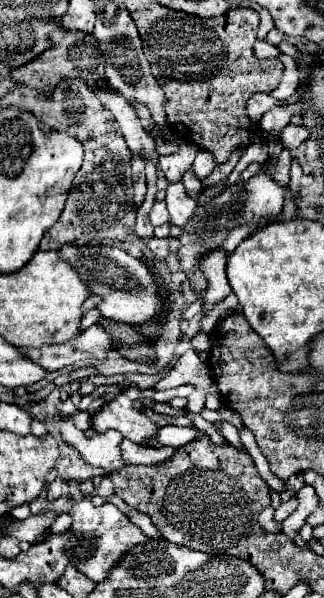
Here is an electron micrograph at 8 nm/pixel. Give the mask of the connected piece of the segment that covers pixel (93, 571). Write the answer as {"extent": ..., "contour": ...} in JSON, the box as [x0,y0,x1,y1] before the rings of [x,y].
{"extent":[69,499,147,581],"contour":[[[81,499],[77,501],[69,515],[73,517],[73,523],[71,523],[71,533],[75,533],[79,537],[79,547],[87,553],[85,559],[77,559],[75,557],[75,549],[71,549],[71,559],[73,559],[73,565],[77,567],[77,571],[81,571],[83,575],[87,575],[89,579],[93,581],[103,581],[107,571],[121,559],[121,555],[137,545],[137,543],[145,543],[147,537],[143,535],[143,531],[133,525],[115,505],[111,503],[103,503],[101,507],[95,507],[89,499]]]}

